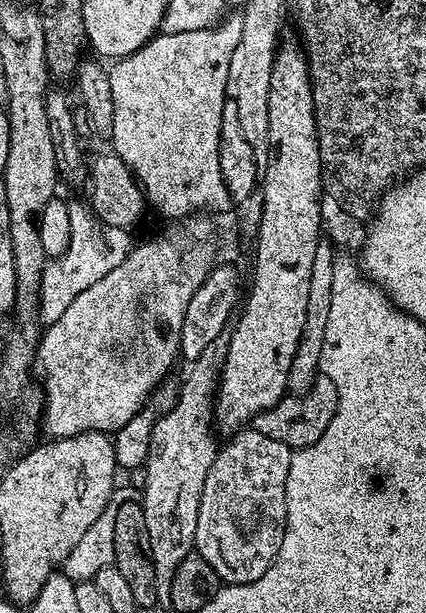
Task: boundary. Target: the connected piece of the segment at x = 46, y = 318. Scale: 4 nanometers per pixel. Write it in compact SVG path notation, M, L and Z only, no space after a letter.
M73 202L68 203L67 217L69 218L69 242L62 254L48 259L41 274L39 320L44 325L61 318L69 302L73 302L73 298L77 298L81 290L89 290L93 282L101 282L101 278L105 278L105 274L109 274L113 266L121 266L121 262L130 254L133 247L132 233L128 229L107 228L104 231L90 207L78 208Z

